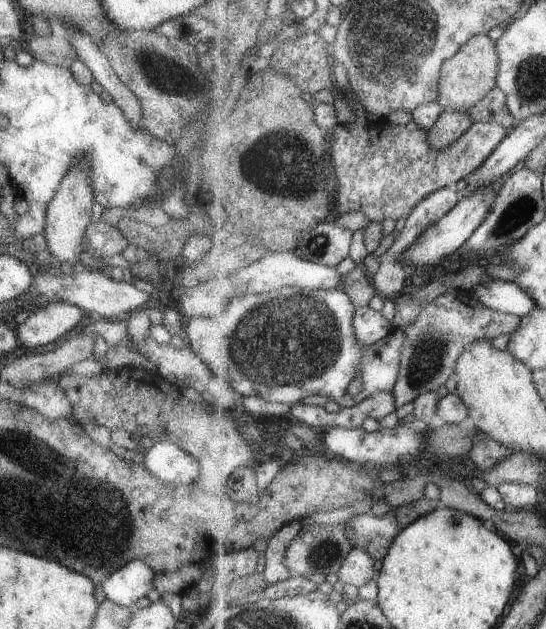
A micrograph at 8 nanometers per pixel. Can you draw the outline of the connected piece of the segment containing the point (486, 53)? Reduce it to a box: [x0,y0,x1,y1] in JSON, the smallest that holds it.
[439,34,501,112]

